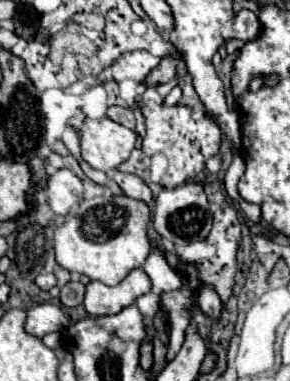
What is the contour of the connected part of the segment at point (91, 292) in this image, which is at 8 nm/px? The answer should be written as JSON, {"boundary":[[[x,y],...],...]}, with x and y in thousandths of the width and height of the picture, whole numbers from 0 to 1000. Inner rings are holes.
{"boundary":[[[459,706],[410,748],[376,753],[348,738],[314,738],[293,764],[293,811],[314,827],[390,827],[466,795],[472,780],[521,764],[521,732],[493,706]]]}

